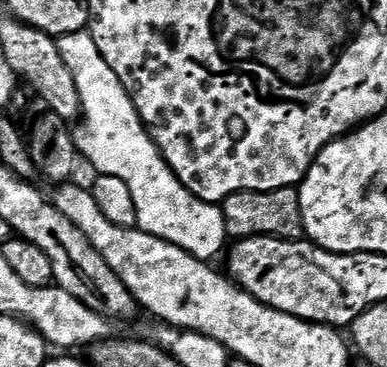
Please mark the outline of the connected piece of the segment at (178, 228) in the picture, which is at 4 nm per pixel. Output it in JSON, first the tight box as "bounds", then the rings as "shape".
{"bounds":[56,30,227,260],"shape":[[[80,30],[60,35],[56,43],[74,77],[81,101],[80,117],[85,120],[75,130],[78,155],[84,161],[86,158],[97,169],[98,175],[119,176],[119,180],[131,188],[131,196],[135,199],[136,229],[167,240],[191,256],[213,260],[227,246],[220,205],[199,200],[177,179],[141,123],[135,104],[123,88],[119,76],[111,72],[111,64],[103,60],[88,32]]]}

